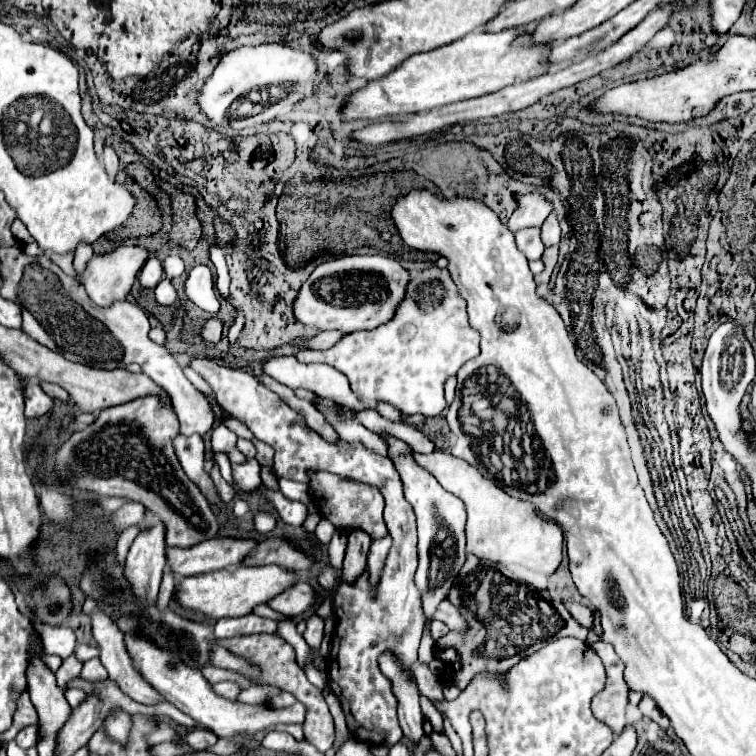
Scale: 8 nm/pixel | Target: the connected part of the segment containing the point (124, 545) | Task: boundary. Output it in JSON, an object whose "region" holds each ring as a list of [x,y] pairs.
{"region":[[[131,526],[124,530],[117,541],[117,561],[125,563],[129,548],[135,537],[139,534],[140,529],[137,526]]]}

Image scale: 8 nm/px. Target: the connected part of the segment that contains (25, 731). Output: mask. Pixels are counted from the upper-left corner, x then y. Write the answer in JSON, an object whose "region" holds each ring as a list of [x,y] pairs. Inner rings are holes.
{"region":[[[27,725],[27,727],[23,727],[23,729],[17,733],[15,741],[17,741],[17,745],[21,745],[23,749],[33,747],[33,745],[37,743],[37,725]]]}

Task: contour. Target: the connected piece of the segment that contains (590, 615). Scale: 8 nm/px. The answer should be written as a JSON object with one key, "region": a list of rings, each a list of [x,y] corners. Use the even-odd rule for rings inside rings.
{"region":[[[574,600],[569,601],[568,606],[568,611],[580,625],[588,629],[592,628],[595,617],[592,609],[587,606],[580,605],[580,603],[577,603]]]}

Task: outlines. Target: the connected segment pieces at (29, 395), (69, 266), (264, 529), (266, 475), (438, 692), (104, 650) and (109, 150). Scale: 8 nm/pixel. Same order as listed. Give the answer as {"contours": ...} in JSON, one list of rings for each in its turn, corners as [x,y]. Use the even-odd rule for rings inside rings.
{"contours":[[[[37,383],[25,385],[25,417],[37,419],[53,409],[53,399]]],[[[51,253],[49,255],[53,263],[57,263],[67,275],[73,275],[73,253],[65,253],[65,255],[55,255]]],[[[257,511],[253,521],[255,521],[255,529],[263,535],[267,535],[275,527],[275,517],[271,511]]],[[[263,467],[261,469],[261,479],[263,479],[263,485],[271,491],[279,491],[279,483],[277,483],[277,477],[275,473],[271,471],[271,467]]],[[[417,661],[417,663],[411,667],[411,671],[413,671],[413,677],[415,677],[415,681],[417,681],[419,691],[421,691],[427,699],[431,699],[431,701],[443,701],[443,699],[445,699],[445,697],[443,697],[443,687],[445,687],[443,681],[441,681],[439,677],[435,677],[425,663],[419,663],[419,661]]],[[[95,611],[91,615],[91,623],[93,623],[93,637],[97,639],[101,651],[99,659],[107,669],[109,679],[117,681],[125,695],[143,705],[163,703],[163,697],[141,677],[141,673],[137,673],[137,667],[133,665],[125,649],[123,633],[115,627],[115,623],[101,611]]],[[[105,147],[105,151],[103,151],[103,165],[105,165],[105,171],[111,177],[115,177],[115,173],[119,169],[119,157],[117,157],[117,153],[115,153],[113,147]]]]}

